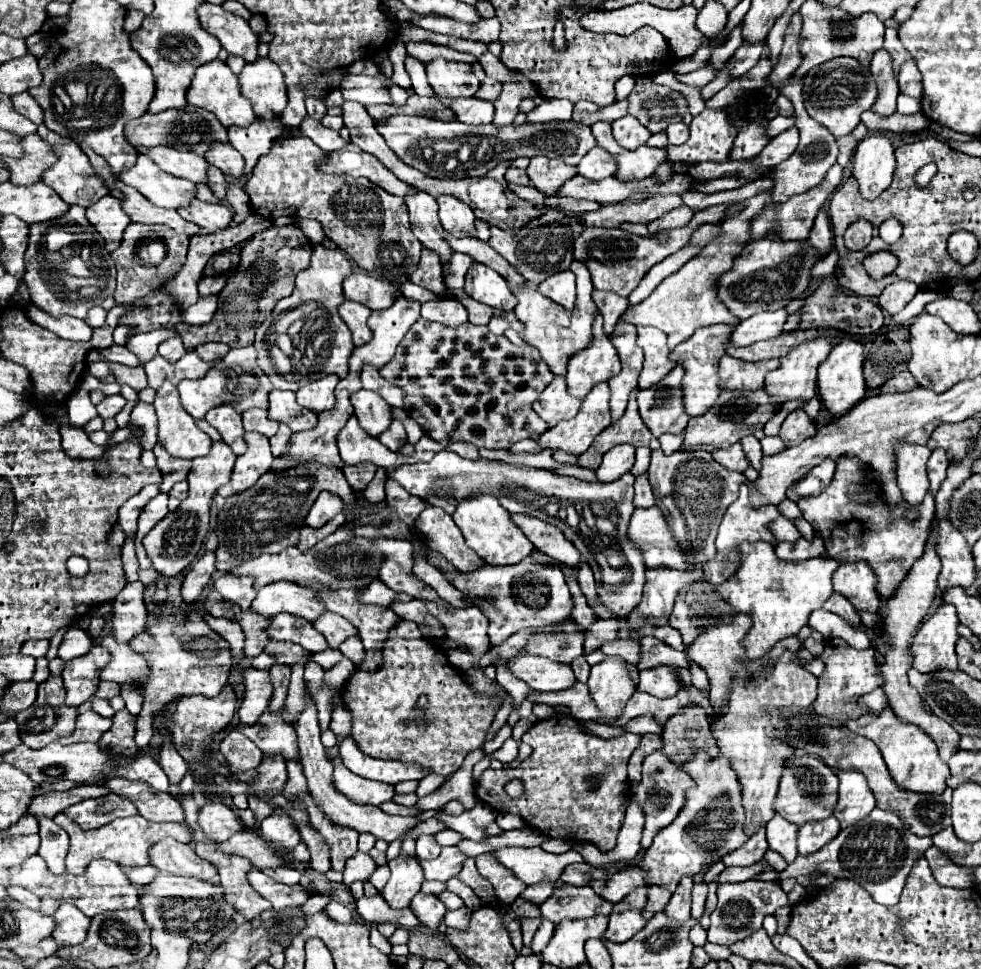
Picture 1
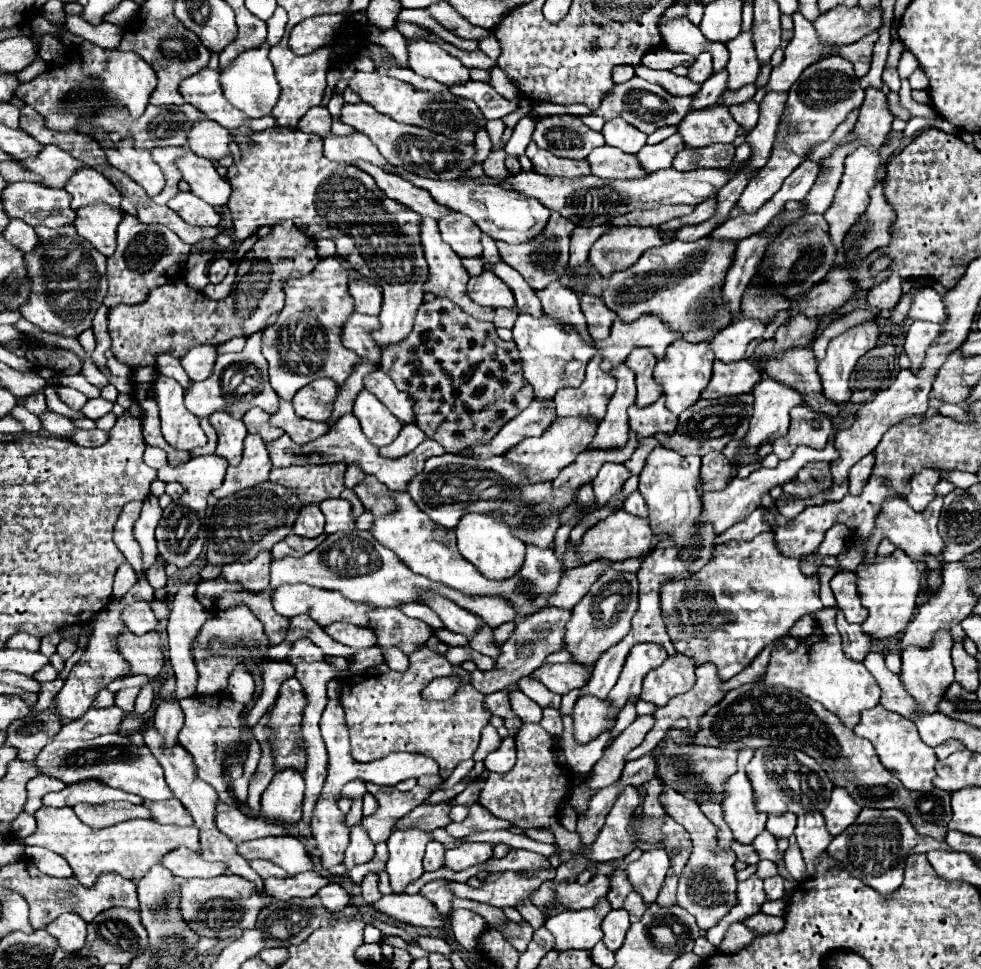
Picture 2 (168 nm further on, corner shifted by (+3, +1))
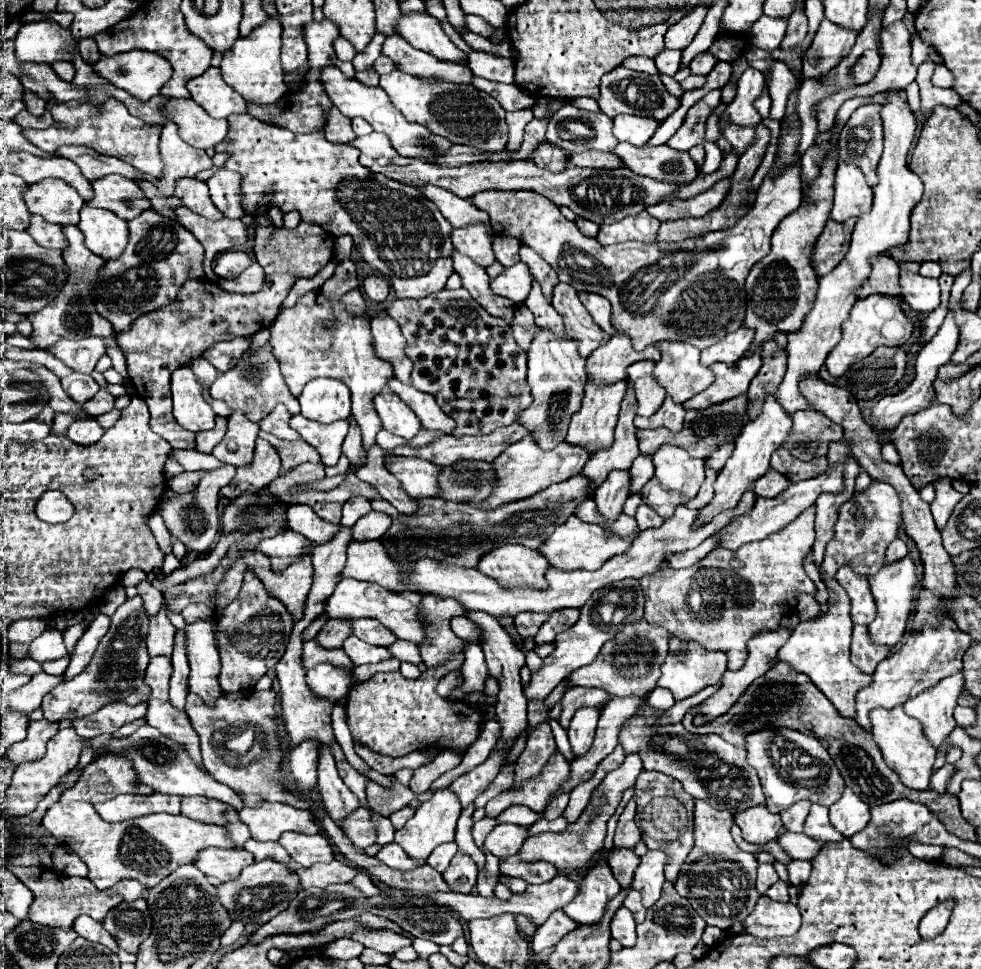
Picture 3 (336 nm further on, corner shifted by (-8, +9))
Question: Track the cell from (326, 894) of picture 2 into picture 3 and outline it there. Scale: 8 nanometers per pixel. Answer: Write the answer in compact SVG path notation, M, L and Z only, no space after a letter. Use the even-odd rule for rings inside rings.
M359 872L353 880L353 884L365 894L365 896L373 896L373 894L379 894L379 888L371 882L371 878L365 874L365 872Z

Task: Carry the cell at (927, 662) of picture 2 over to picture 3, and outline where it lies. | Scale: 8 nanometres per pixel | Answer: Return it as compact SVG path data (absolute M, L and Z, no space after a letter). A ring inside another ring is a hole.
M959 672L959 674L951 676L951 678L941 680L937 686L925 690L923 694L917 694L915 698L911 698L911 700L907 700L907 702L903 704L905 712L907 712L909 716L917 718L917 720L923 724L923 734L925 734L925 738L927 738L937 750L943 750L943 752L945 752L945 760L947 760L949 764L953 764L953 762L957 762L957 760L961 758L961 748L951 746L951 744L947 742L949 734L951 734L951 732L955 730L955 726L957 726L957 722L955 722L955 718L953 718L953 708L957 706L957 698L959 698L961 690L963 690L963 674Z

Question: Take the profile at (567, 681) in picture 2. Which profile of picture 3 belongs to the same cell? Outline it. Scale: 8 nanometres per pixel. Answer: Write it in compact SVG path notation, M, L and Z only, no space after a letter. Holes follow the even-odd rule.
M641 618L619 630L617 638L605 642L599 656L591 664L573 672L569 676L571 682L575 686L601 688L613 696L647 696L657 686L661 676L661 664L669 650L669 632L661 626L651 626Z

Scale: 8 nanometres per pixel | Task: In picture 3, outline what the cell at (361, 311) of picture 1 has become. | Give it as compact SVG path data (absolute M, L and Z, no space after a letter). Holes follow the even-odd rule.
M385 310L379 312L379 318L371 320L371 332L375 338L377 356L381 356L383 360L393 364L397 380L401 380L403 384L411 384L413 362L405 354L407 342L403 340L399 326L387 316Z

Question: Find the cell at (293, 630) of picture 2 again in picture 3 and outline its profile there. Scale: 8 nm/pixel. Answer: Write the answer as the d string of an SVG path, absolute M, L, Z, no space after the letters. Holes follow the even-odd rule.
M349 636L343 642L343 650L349 654L349 658L351 658L351 662L355 666L359 666L359 664L373 664L373 662L381 662L381 660L391 658L391 652L387 648L371 646L371 644L359 640L357 636Z

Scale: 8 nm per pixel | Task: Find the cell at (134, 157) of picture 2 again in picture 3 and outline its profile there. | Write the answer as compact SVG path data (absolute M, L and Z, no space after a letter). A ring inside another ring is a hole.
M49 98L45 108L51 112L55 124L45 130L23 130L25 138L31 144L35 144L37 148L41 148L45 152L55 152L63 144L89 146L99 154L115 156L123 162L129 162L131 166L135 166L143 174L149 174L153 178L161 176L163 162L159 160L159 148L157 148L161 128L145 124L137 116L129 114L129 110L125 108L123 102L109 98L101 106L95 108L95 104L91 104L91 102L75 102L75 100L55 102L53 98Z

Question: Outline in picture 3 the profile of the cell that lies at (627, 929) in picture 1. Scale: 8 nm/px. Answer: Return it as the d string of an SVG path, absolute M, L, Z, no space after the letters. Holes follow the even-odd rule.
M621 906L617 914L611 920L611 936L623 946L631 948L635 944L635 920L631 920L631 914Z

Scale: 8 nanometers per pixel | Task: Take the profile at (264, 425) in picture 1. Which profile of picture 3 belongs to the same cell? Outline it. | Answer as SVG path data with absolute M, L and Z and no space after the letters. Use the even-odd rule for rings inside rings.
M279 404L267 418L263 418L259 422L259 426L261 426L261 430L271 432L273 436L277 436L281 440L299 440L299 434L289 426L289 420L291 420L289 410L283 404Z

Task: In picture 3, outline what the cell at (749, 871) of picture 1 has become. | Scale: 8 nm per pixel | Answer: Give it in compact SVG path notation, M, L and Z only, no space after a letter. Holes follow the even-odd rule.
M793 860L787 864L789 870L789 880L793 886L803 886L811 874L811 862L801 862L801 860Z

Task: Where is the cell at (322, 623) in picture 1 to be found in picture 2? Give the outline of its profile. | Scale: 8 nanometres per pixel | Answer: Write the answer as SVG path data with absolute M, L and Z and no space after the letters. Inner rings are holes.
M334 622L334 624L326 626L324 632L330 638L334 638L336 642L346 644L356 650L376 644L376 636L370 628L362 628L362 626L354 626L354 624L346 624L346 622Z

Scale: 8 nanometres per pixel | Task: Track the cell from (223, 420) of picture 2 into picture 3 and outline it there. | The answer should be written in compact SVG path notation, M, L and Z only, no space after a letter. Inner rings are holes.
M233 412L229 416L229 430L225 438L213 448L213 456L223 464L231 464L235 468L247 466L253 460L257 434L259 424L247 420L241 412Z

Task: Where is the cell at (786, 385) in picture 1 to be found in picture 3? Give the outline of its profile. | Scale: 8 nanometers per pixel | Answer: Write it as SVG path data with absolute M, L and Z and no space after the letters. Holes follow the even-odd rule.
M769 396L765 406L763 406L763 412L761 416L755 420L755 422L749 422L743 430L741 430L741 436L737 436L737 446L731 454L731 458L727 460L725 468L719 472L717 480L715 480L715 496L713 500L699 510L699 516L695 518L695 528L711 522L719 512L723 510L729 510L729 508L735 508L741 500L741 496L753 486L753 482L761 476L767 474L769 470L769 458L771 454L783 444L783 440L791 434L791 418L783 412L783 408L779 406L777 398Z

